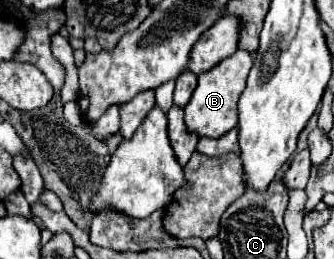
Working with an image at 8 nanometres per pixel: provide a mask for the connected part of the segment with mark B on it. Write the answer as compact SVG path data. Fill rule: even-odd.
M236 50L236 54L232 54L230 58L222 60L212 70L200 74L198 76L198 86L196 86L196 90L194 90L188 106L184 108L186 130L194 132L198 138L202 138L202 136L220 138L226 132L230 132L232 128L236 128L236 124L238 124L236 102L238 102L240 94L244 92L250 68L252 68L252 56L250 56L250 52Z

